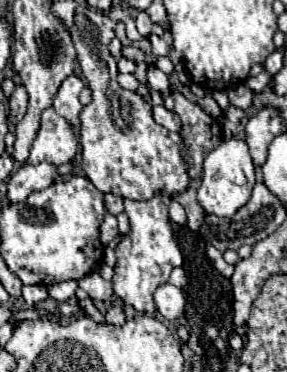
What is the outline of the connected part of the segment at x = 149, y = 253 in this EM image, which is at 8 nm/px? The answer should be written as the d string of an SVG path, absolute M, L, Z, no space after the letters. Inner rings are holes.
M156 194L154 198L146 202L138 200L124 200L124 210L130 218L130 234L122 236L118 248L116 248L116 266L114 266L114 294L124 300L124 304L130 304L134 310L142 314L154 314L156 306L152 300L154 290L168 282L168 276L172 268L182 266L184 258L177 240L170 228L170 218L168 218L168 200L162 194Z

